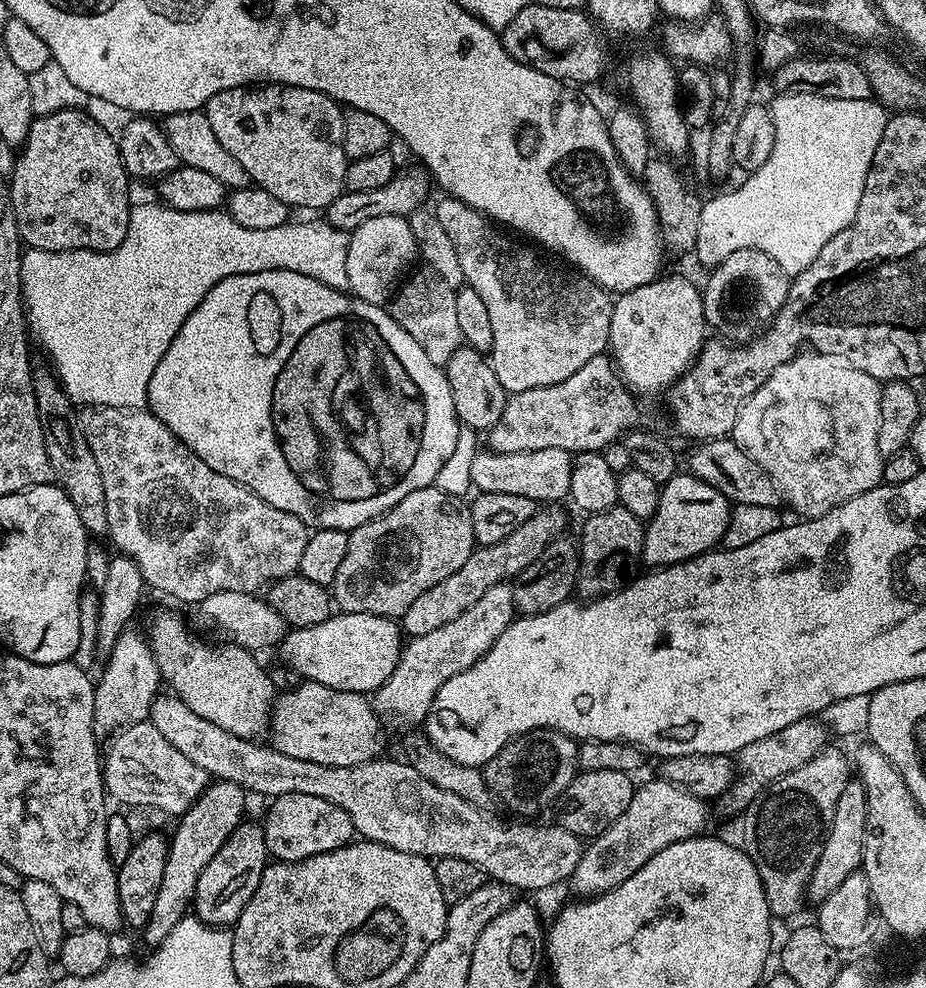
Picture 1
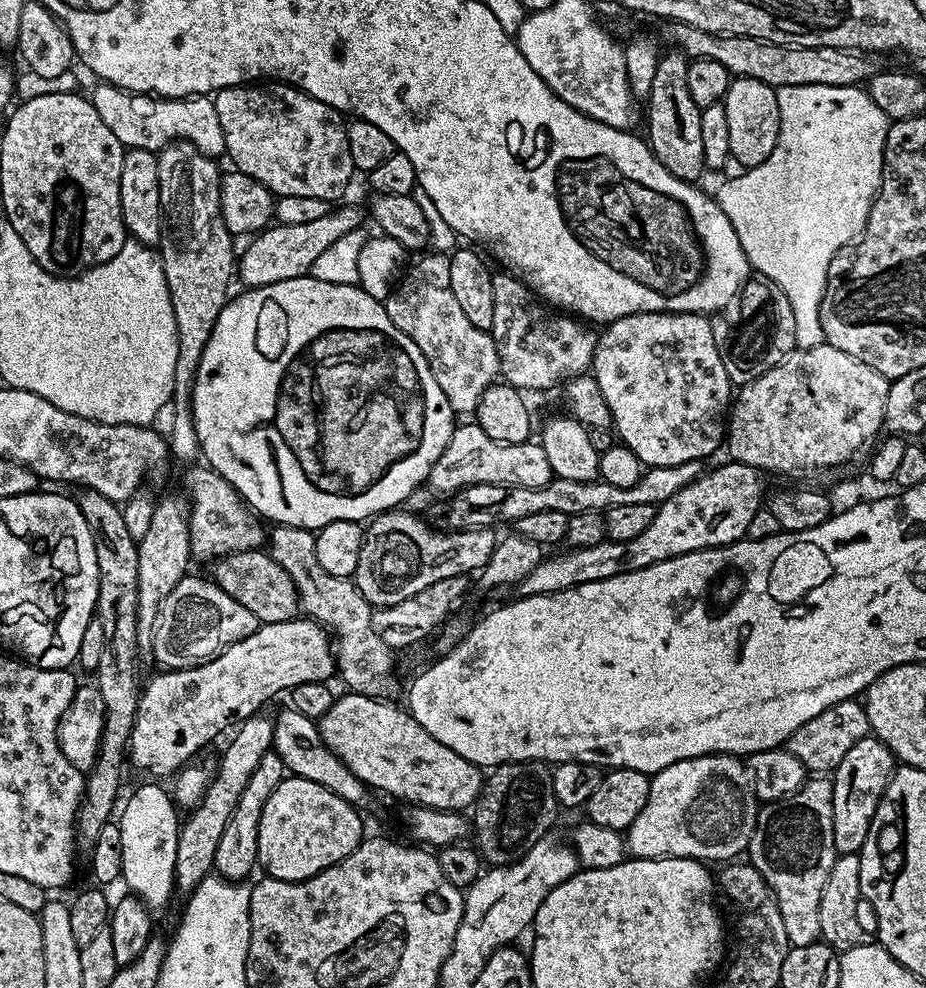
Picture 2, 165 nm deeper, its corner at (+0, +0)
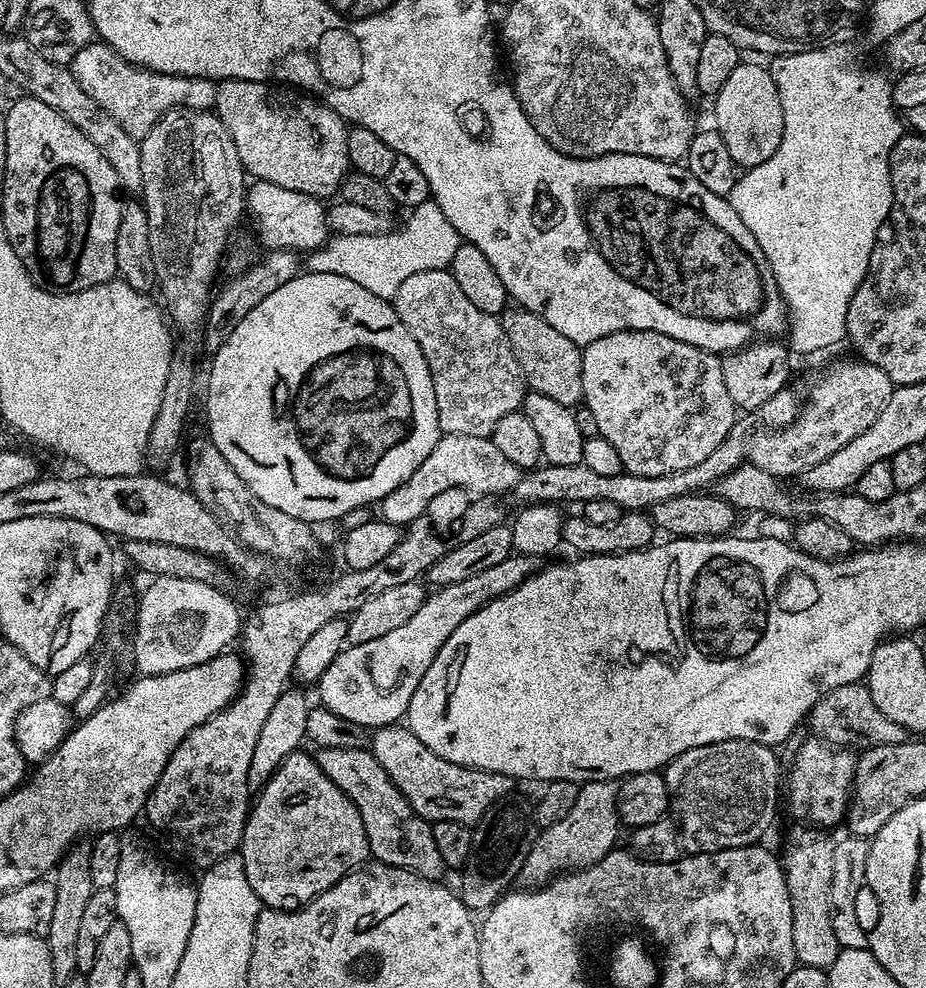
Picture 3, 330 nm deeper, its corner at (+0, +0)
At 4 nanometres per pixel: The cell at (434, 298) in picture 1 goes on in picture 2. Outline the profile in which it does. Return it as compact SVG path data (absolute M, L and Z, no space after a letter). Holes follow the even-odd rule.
M431 255L422 257L412 269L409 267L399 277L398 283L382 303L386 314L390 314L390 322L394 322L394 326L398 326L398 330L402 330L402 334L409 336L414 342L414 346L418 346L418 350L422 350L422 354L434 374L434 382L438 382L438 386L442 386L442 394L446 394L453 413L468 412L468 414L472 414L475 413L484 391L490 385L497 383L500 376L498 350L496 343L492 340L491 331L474 326L474 322L470 322L470 318L466 318L460 303L455 300L454 290L450 290L448 256Z

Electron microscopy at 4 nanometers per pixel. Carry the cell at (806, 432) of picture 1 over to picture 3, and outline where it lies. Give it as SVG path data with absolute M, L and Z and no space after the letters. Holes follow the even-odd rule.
M859 358L844 360L824 372L816 380L803 401L800 413L793 424L775 430L760 430L751 437L748 445L747 463L766 470L777 478L799 477L810 466L818 466L822 458L830 458L834 450L842 450L850 438L858 438L890 398L894 385L881 368L865 364Z

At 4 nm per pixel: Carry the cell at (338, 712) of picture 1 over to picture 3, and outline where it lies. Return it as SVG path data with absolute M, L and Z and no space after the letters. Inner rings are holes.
M399 723L387 724L385 728L375 729L370 736L370 750L378 758L378 766L390 774L394 786L410 802L410 806L419 816L431 822L449 820L474 826L497 802L505 799L514 785L513 777L497 772L487 772L477 768L458 766L438 758L430 746L418 742L418 738L407 726Z

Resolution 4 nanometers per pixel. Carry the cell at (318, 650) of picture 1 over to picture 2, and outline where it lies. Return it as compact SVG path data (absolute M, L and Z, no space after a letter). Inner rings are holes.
M295 618L284 622L261 623L260 627L250 634L250 638L242 638L242 642L234 642L218 658L193 668L157 671L152 681L143 685L136 711L136 721L132 738L128 742L130 764L149 772L149 777L171 777L177 770L185 767L195 752L200 752L215 736L220 736L228 727L239 725L240 721L257 715L260 708L271 696L279 692L287 693L302 683L318 683L331 681L336 672L334 644L329 633L311 618Z

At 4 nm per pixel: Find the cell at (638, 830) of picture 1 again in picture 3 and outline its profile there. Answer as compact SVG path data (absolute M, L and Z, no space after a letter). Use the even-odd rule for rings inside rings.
M727 740L686 750L667 764L662 775L685 853L750 848L763 841L776 816L776 775L781 761L772 752L767 744Z

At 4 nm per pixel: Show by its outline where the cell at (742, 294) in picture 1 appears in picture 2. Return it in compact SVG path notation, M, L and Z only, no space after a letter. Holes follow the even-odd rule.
M750 278L740 288L739 294L728 303L728 307L719 314L711 317L712 329L714 330L714 343L718 345L718 354L722 354L722 366L726 366L726 374L733 385L743 386L754 382L766 370L778 366L797 349L794 338L794 310L790 310L790 301L786 294L778 290L774 282L763 278Z

